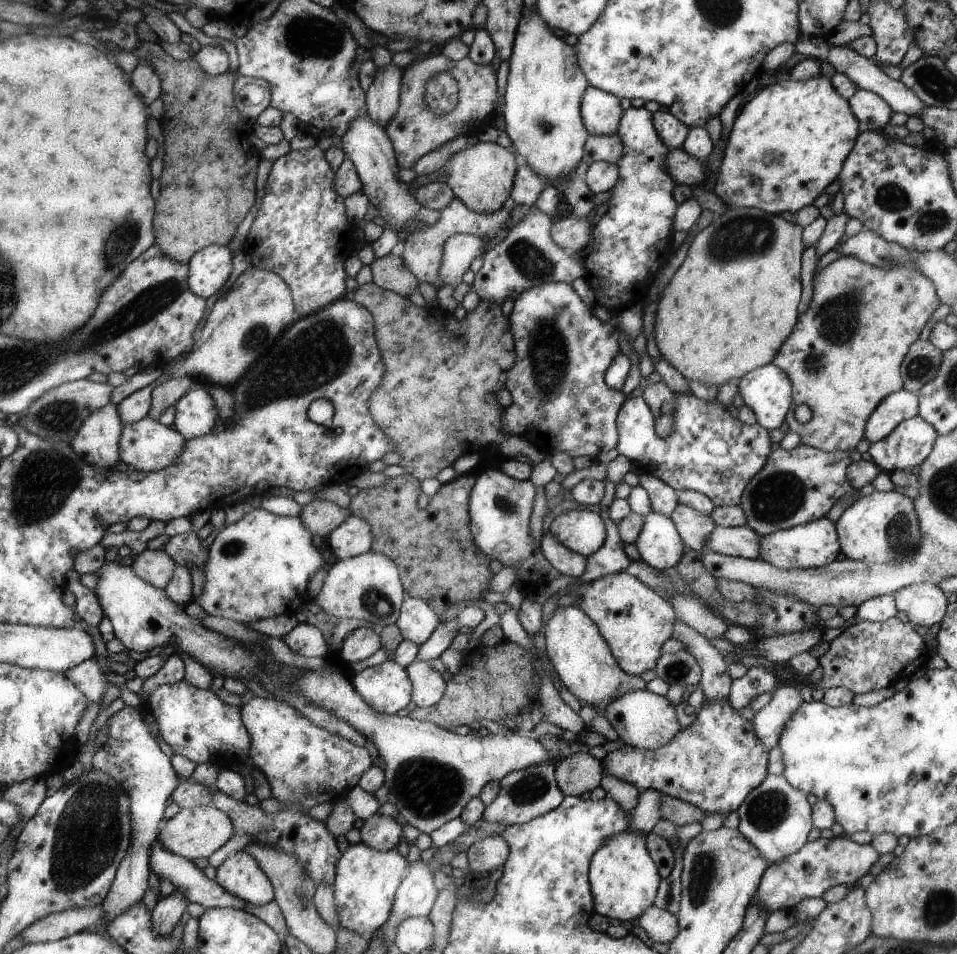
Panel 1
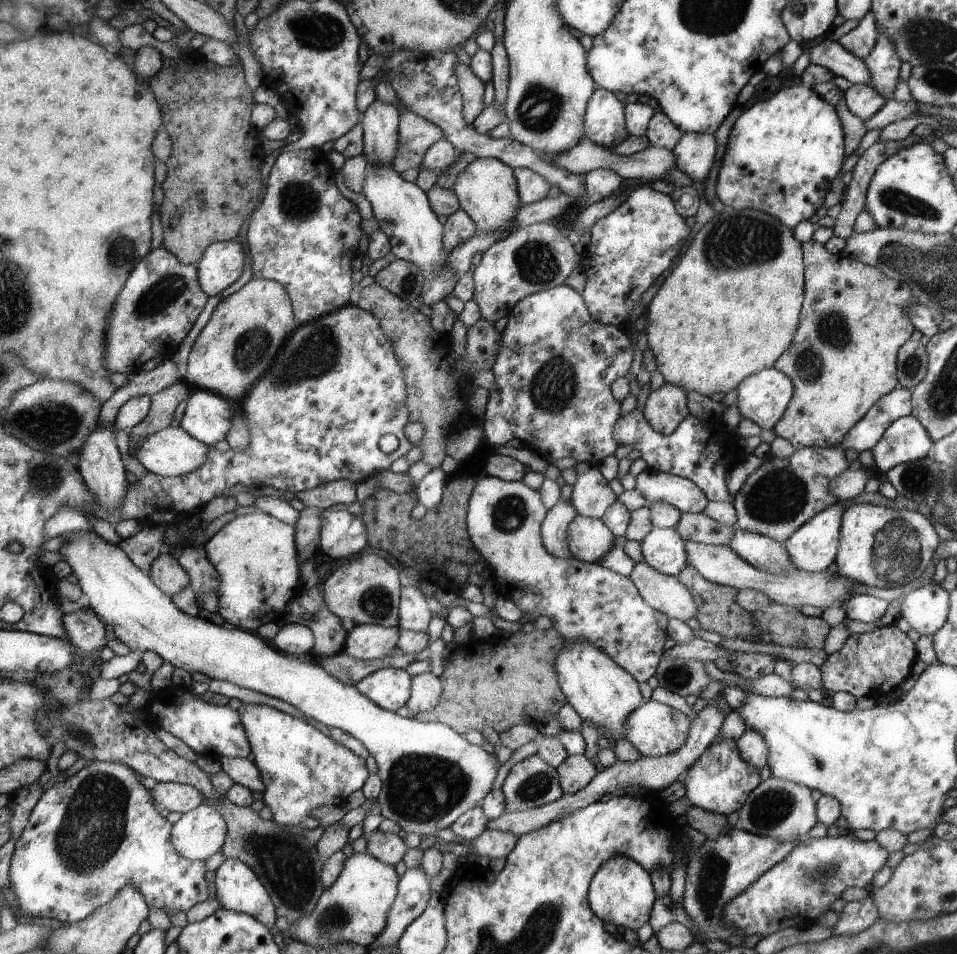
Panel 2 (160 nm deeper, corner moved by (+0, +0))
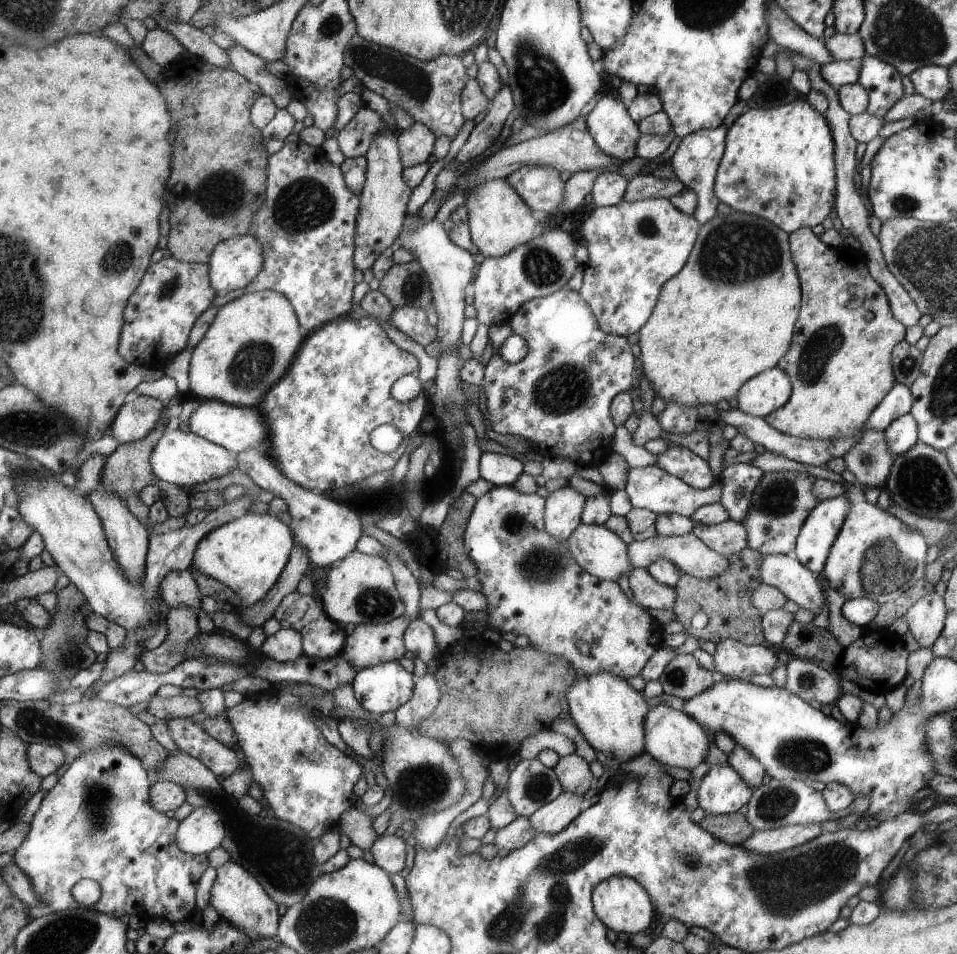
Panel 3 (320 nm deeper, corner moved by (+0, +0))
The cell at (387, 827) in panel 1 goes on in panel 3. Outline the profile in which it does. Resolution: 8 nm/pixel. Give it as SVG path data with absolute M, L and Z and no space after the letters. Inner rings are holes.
M381 835L373 842L370 853L373 862L389 874L399 873L405 866L407 845L401 837Z

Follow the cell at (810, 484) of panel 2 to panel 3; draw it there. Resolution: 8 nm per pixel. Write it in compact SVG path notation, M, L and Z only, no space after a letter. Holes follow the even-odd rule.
M769 471L764 473L751 496L752 506L742 520L746 528L747 547L761 555L789 555L797 542L798 532L818 503L811 492L815 478L807 473L793 471Z

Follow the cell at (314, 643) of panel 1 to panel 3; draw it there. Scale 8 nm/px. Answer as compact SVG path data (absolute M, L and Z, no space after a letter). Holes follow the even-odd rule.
M281 627L265 638L262 652L272 659L286 663L297 660L304 652L304 636L297 629Z

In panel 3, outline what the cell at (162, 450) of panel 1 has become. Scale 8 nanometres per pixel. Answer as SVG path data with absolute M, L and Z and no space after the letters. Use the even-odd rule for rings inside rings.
M177 428L170 434L161 437L152 456L154 471L160 480L172 482L178 487L193 487L213 478L227 476L231 470L240 469L237 454L228 448L219 446L193 432L183 432Z

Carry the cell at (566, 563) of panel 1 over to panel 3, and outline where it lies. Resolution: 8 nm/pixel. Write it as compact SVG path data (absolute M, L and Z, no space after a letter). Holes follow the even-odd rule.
M565 485L549 493L545 502L544 529L555 540L563 542L580 523L585 497Z

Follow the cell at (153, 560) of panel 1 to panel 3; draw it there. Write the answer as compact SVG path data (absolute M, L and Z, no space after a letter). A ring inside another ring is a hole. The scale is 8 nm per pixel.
M191 569L171 571L161 583L161 598L167 609L189 607L200 609L203 595L198 580Z

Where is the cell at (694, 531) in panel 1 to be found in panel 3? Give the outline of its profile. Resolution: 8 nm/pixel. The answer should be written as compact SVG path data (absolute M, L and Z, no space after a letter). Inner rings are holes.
M725 519L723 522L714 525L701 525L694 523L693 536L699 537L714 550L722 553L724 557L737 554L742 548L747 547L746 528L743 523L733 519Z

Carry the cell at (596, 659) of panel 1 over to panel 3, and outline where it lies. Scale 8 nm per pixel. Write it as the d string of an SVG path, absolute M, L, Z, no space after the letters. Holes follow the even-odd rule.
M597 671L588 677L579 677L566 692L567 715L583 738L595 751L611 758L628 761L643 754L644 720L650 710L641 692L635 691L623 677Z

